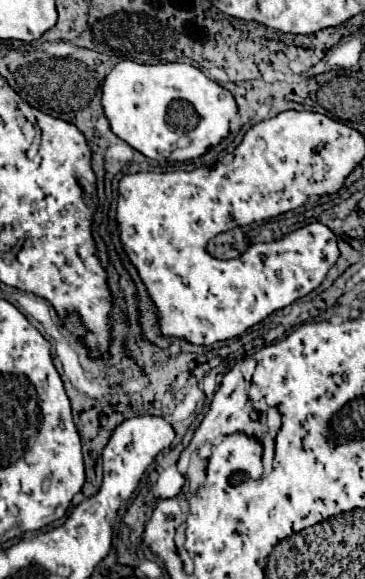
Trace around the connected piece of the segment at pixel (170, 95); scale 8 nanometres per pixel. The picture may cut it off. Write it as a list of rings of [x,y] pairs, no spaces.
[[[120,61],[104,79],[104,85],[102,85],[102,107],[104,107],[104,113],[110,121],[110,129],[114,135],[118,135],[122,141],[126,141],[130,147],[134,147],[136,151],[140,151],[142,155],[154,159],[154,161],[186,161],[186,159],[194,159],[194,157],[200,157],[204,155],[210,147],[218,145],[230,131],[230,119],[236,115],[236,101],[234,97],[230,95],[230,91],[226,91],[224,87],[220,87],[216,81],[208,79],[198,67],[194,65],[188,65],[188,63],[158,63],[158,65],[144,65],[144,63],[134,63],[134,61]]]

